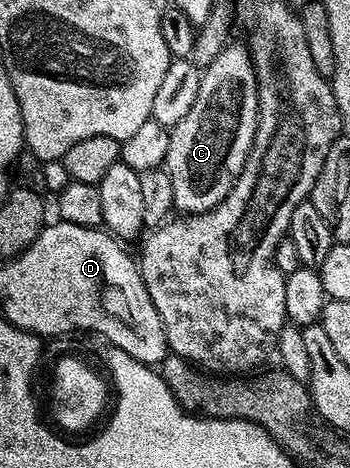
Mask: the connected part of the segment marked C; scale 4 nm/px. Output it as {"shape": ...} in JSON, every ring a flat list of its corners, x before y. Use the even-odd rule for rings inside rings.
{"shape":[[224,46,222,53,212,63,206,64,201,89,197,89,197,101,193,101,193,109,189,109,187,116,170,128,165,170,173,181,175,211,183,215,200,215,211,211,226,197,229,189,233,189,255,140,255,130,259,124,259,90,255,67,251,64,251,52,246,46,231,46]]}

